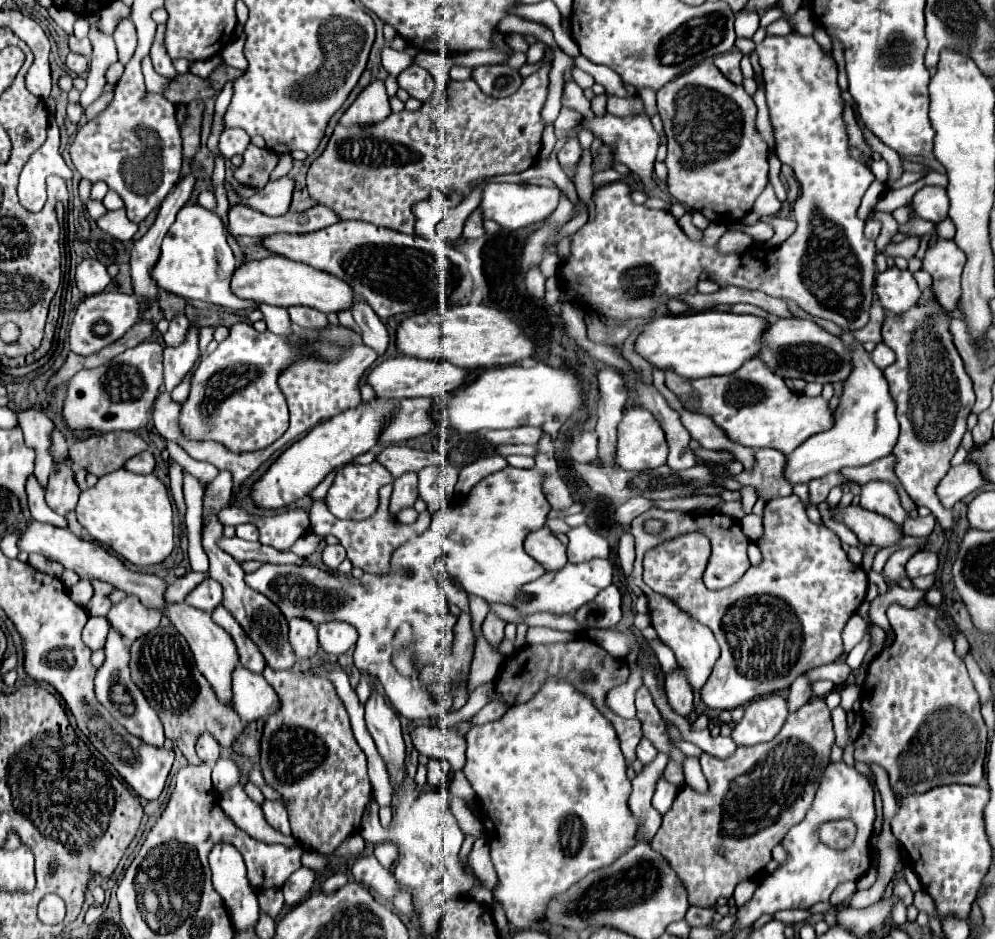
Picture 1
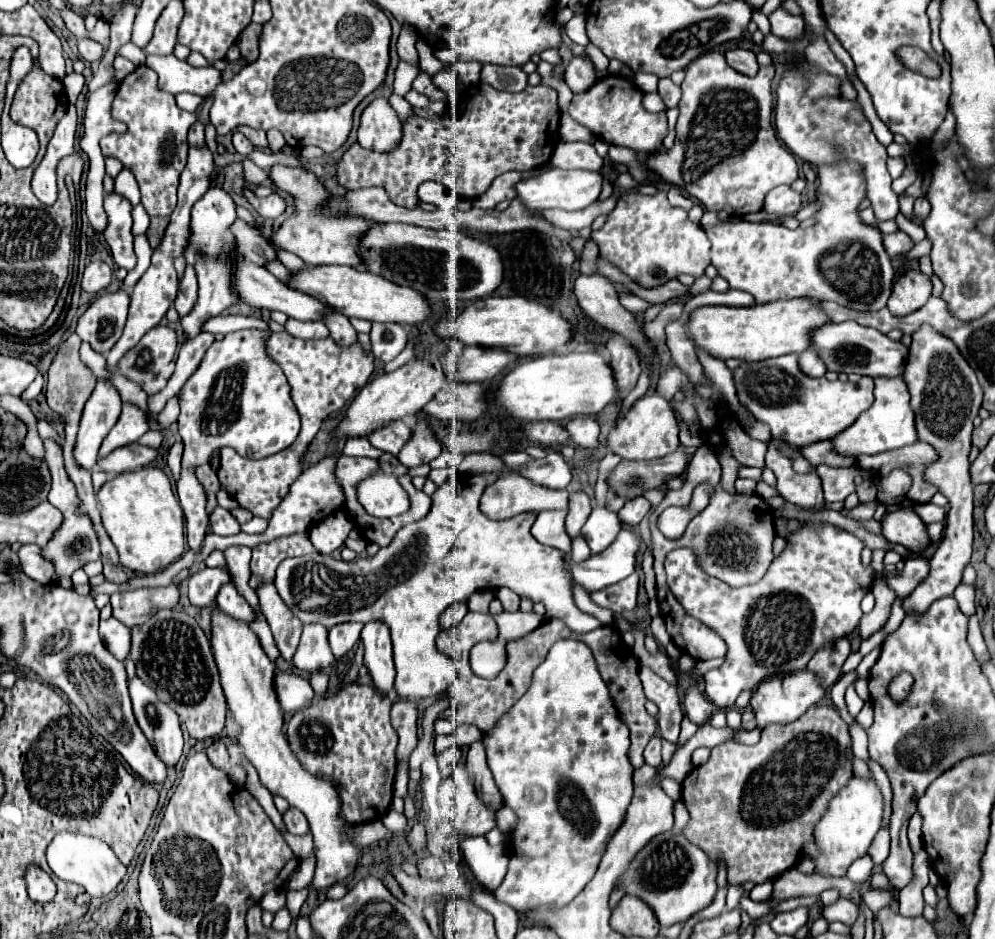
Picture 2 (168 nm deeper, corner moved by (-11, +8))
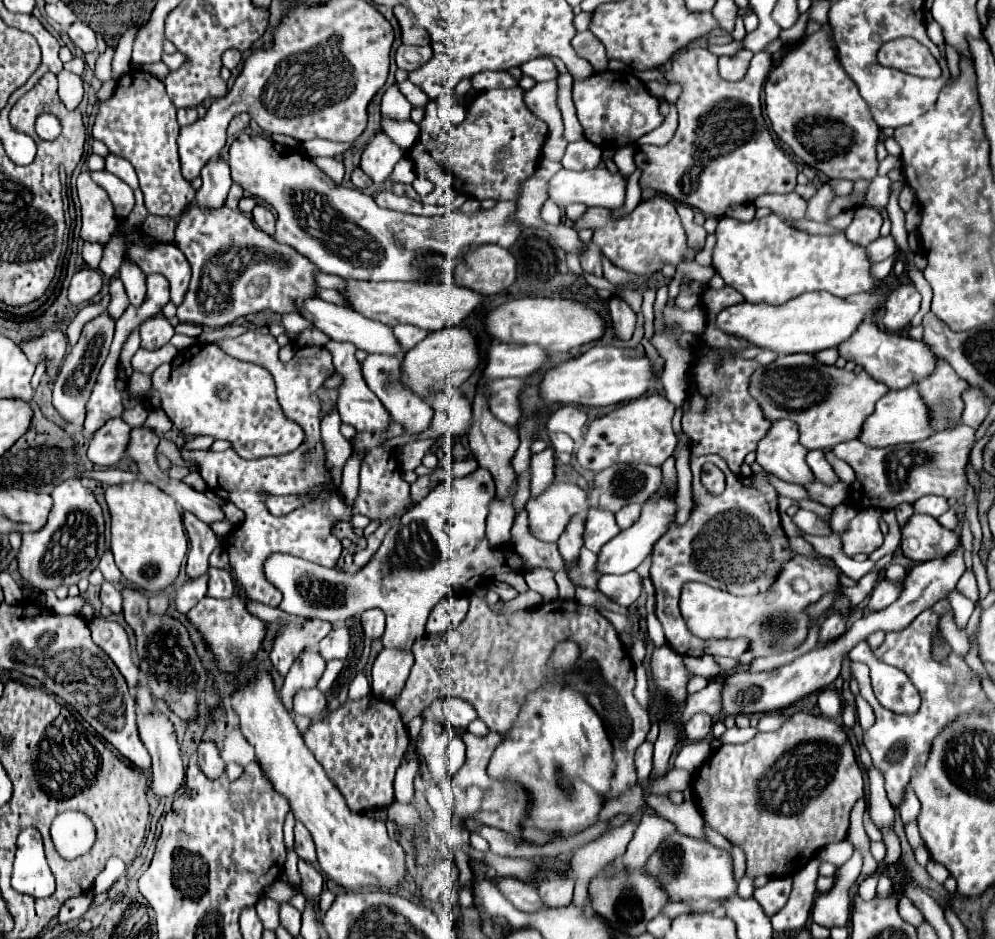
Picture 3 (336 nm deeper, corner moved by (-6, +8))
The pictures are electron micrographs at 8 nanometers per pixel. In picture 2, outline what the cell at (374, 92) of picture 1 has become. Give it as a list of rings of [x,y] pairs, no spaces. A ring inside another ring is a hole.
[[[377,98],[365,108],[357,136],[359,144],[373,152],[387,154],[399,146],[401,122],[385,98]]]

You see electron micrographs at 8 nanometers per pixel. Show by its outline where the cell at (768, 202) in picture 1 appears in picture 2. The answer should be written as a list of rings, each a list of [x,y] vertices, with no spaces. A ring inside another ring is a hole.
[[[777,186],[765,196],[763,210],[777,212],[781,216],[795,216],[801,204],[803,204],[803,198],[799,192],[791,190],[791,186]]]

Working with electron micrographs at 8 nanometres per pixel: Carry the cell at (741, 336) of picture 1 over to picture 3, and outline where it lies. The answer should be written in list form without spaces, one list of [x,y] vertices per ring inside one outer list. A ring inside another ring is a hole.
[[[806,292],[806,294],[800,294],[798,298],[788,300],[782,306],[768,306],[768,304],[756,304],[754,306],[748,302],[728,306],[716,314],[714,324],[724,334],[746,340],[750,346],[758,346],[762,350],[772,350],[776,354],[794,354],[794,352],[814,354],[814,352],[826,350],[826,348],[834,348],[842,340],[846,340],[868,314],[876,312],[876,306],[878,306],[878,300],[874,294],[856,294],[856,296],[848,296],[848,298],[836,298],[830,292]]]

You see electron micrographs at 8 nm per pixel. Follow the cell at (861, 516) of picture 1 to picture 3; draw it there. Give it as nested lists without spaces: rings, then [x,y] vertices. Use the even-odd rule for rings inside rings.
[[[914,514],[902,526],[902,552],[906,558],[916,562],[942,558],[958,544],[958,534],[942,528],[936,518],[926,514]]]

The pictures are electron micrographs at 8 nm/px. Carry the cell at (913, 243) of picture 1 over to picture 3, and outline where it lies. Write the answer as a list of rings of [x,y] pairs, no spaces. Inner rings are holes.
[[[880,236],[880,238],[876,238],[874,242],[870,242],[866,246],[866,252],[868,252],[872,262],[882,262],[888,256],[892,256],[896,250],[898,250],[898,246],[896,246],[892,236]]]

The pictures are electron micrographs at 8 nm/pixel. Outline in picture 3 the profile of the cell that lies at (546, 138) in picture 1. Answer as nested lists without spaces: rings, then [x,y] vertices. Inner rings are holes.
[[[536,58],[536,60],[530,60],[526,64],[522,64],[522,72],[530,78],[534,78],[536,82],[546,82],[546,80],[554,80],[558,76],[552,60],[548,58]]]

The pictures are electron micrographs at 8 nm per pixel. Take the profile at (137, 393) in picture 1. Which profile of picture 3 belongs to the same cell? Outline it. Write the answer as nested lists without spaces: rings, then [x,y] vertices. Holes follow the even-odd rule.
[[[162,314],[146,320],[140,326],[140,338],[142,338],[140,346],[144,350],[158,350],[158,348],[162,348],[164,344],[170,342],[172,336],[174,336],[174,328]]]

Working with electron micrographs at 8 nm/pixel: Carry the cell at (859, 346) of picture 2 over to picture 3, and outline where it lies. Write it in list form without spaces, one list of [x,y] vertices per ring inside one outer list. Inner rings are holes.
[[[864,320],[848,340],[838,344],[838,354],[846,358],[846,362],[862,366],[874,380],[882,380],[882,384],[894,390],[916,384],[924,376],[928,376],[934,370],[936,360],[934,352],[924,342],[894,332],[882,332],[874,322],[868,320]]]

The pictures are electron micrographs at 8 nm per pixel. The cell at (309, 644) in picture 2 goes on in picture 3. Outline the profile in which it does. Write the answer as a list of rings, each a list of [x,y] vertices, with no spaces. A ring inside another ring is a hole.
[[[304,650],[296,658],[296,662],[292,664],[290,672],[286,674],[284,686],[280,690],[280,698],[288,710],[290,710],[294,692],[298,692],[300,688],[314,688],[322,676],[324,668],[326,668],[326,660],[316,650]]]

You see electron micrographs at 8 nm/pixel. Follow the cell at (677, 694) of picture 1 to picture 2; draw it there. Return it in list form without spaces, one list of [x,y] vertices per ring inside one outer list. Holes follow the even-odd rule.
[[[697,688],[687,690],[683,706],[685,706],[685,712],[687,712],[689,720],[695,722],[697,726],[703,726],[713,714],[713,704]]]

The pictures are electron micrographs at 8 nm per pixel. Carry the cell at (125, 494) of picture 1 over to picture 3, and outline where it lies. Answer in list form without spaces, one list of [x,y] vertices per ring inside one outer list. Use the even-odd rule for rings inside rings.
[[[142,478],[108,486],[106,504],[110,510],[110,548],[122,576],[138,588],[156,592],[172,584],[186,558],[188,538],[182,526],[182,510],[166,492]]]

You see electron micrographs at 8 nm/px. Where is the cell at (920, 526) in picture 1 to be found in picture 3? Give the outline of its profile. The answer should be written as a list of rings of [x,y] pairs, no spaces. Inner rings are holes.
[[[924,496],[918,502],[914,502],[914,512],[916,514],[930,514],[932,518],[938,518],[948,510],[948,502],[940,496]]]

